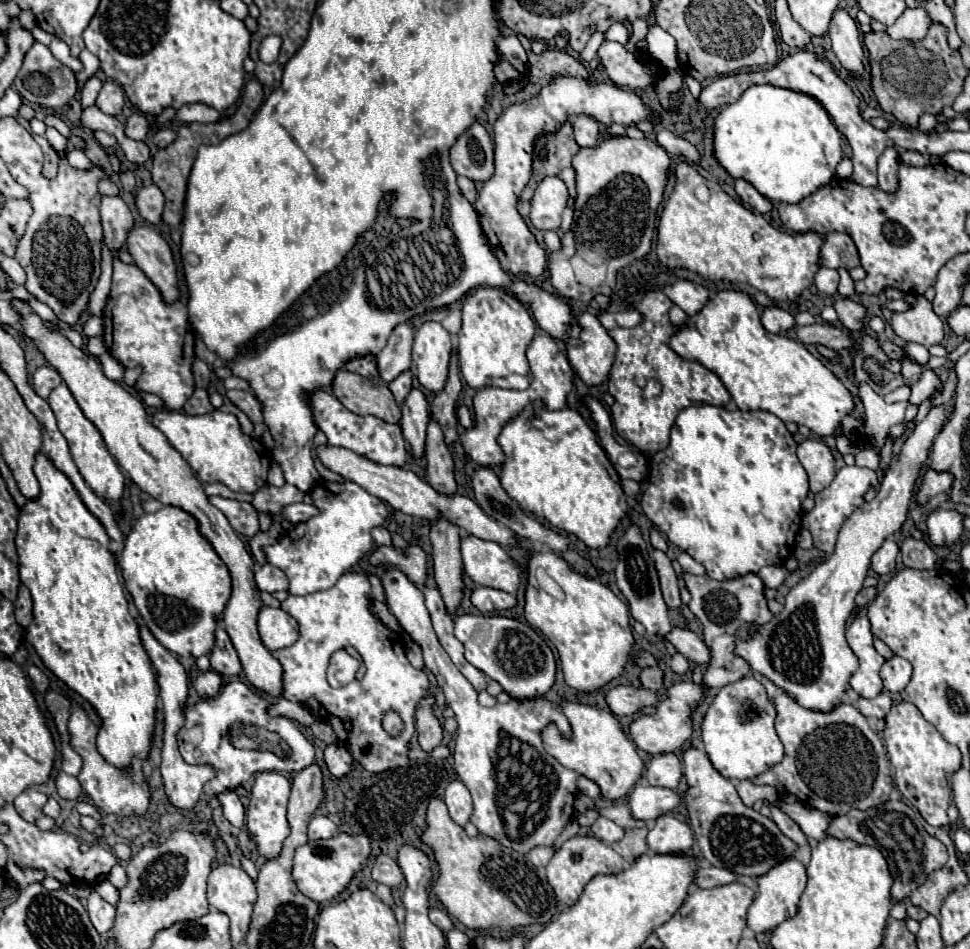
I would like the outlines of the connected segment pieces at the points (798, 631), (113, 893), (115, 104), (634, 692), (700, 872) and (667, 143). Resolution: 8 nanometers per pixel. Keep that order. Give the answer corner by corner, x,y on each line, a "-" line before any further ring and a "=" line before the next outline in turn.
933,408
927,418
917,424
915,432
907,438
899,460
889,466
875,500
857,508
845,520
835,552
789,590
783,610
777,616
759,626
751,638
739,638
735,642
733,652
747,660
751,670
763,674
789,694
799,706
815,712
831,712
843,702
841,698
845,696
847,684
855,668
859,668
859,660
855,660
855,654
845,640
847,618
855,606
857,592
863,588
873,552
889,534
897,532
907,518
907,508
913,500
925,458
947,416
949,408
=
107,880
95,884
93,890
95,890
103,900
107,900
109,904
117,904
117,900
119,900
119,890
117,890
113,884
109,884
=
107,80
95,100
95,106
109,114
109,116
119,116
121,114
121,108
125,106
125,94
121,90
119,84
113,84
111,80
=
617,686
607,692
607,704
617,716
631,716
647,706
655,706
659,702
659,694
645,688
635,686
=
697,868
695,870
695,886
697,888
715,888
715,886
723,886
723,884
731,884
735,882
737,876
725,868
=
659,130
659,132
657,132
657,144
663,146
669,154
677,154
677,156
681,154
681,156
689,158
691,162
697,162
697,160
699,160
699,154
697,154
695,146
689,144
687,140
683,140
683,138
675,136
675,134
669,132
669,130

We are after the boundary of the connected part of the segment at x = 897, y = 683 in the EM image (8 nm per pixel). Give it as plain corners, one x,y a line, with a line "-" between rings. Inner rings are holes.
893,656
891,660
887,660
881,668
881,678
883,678
883,684
889,692
901,692
909,680
911,680
911,664
901,658
901,656

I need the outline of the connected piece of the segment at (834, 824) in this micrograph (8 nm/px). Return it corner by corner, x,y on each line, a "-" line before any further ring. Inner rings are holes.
901,800
897,810
887,810
887,806
889,804
883,804
879,808
869,808
865,812
851,810
845,816
835,816
827,828
827,834
833,834
837,838
851,838
859,844
869,844
879,848
889,868
893,870
893,888
891,888
893,900
907,900
909,894
919,884
923,884
927,874
939,870
947,862
947,850
939,840
935,840
925,832
917,814
911,808
907,808
-
889,816
899,816
899,818
889,820

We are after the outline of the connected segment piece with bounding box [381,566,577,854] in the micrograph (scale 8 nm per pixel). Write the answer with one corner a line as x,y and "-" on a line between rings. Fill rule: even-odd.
383,568
381,584
387,604
405,632
421,646
425,666
435,674
447,704
455,712
459,724
455,738
455,770
473,796
471,822
479,834
497,840
505,848
527,854
535,846
551,846
563,832
567,822
575,816
573,802
577,794
577,774
561,766
549,756
541,742
545,726
555,724
565,738
571,738
571,724
555,706
545,698
511,700
483,708
477,702
477,692
471,682
451,664
451,658
441,648
435,630
431,628
429,612
423,604
423,592
409,582
397,568

